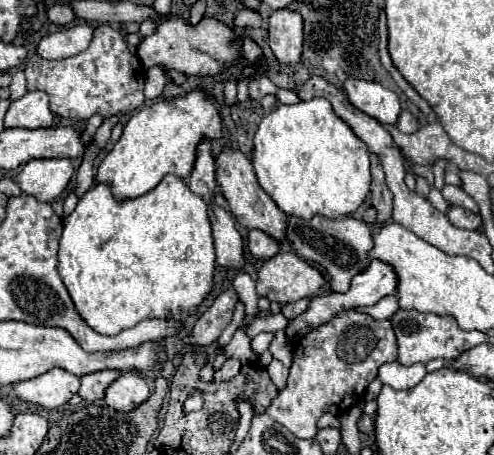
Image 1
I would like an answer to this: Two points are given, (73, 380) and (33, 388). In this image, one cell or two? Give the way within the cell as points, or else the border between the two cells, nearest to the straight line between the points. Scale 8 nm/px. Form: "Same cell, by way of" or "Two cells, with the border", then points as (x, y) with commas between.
Same cell, by way of (53, 385)

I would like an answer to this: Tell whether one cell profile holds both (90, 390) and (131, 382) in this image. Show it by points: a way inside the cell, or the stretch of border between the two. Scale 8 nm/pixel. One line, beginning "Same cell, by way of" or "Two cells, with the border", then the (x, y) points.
Two cells, with the border (103, 402), (105, 398), (105, 393), (107, 392), (109, 385), (111, 385), (113, 381), (116, 381), (121, 376), (122, 372)

